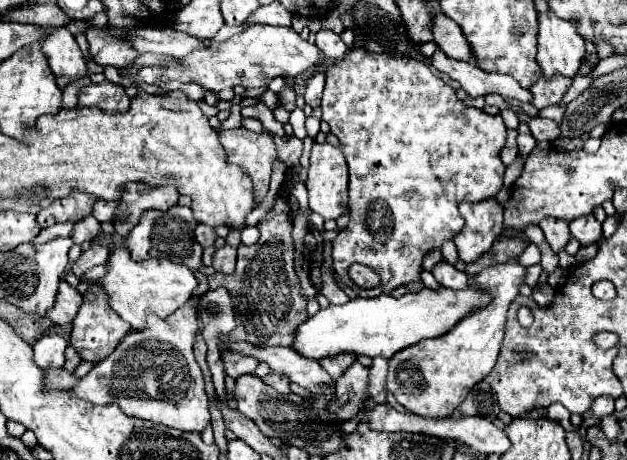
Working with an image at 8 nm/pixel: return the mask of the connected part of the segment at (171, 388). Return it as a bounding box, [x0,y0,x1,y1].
[69,299,211,433]

